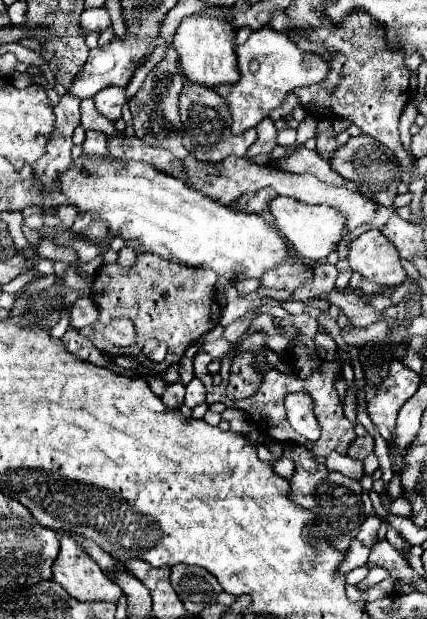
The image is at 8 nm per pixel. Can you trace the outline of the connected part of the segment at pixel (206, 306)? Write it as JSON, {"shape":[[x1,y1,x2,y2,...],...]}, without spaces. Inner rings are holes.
{"shape":[[138,254,132,268,122,268,120,264,104,264,92,282,92,300,96,302,100,316,90,328,82,328,80,334,90,338,94,346,104,348,104,352,110,356,128,354,134,356,140,364,162,372,170,364,180,362,186,348,208,334,220,322,220,304,214,288,216,280,218,276,214,272,202,268,184,268,180,264,172,264,170,260,160,260,152,254],[112,318,132,320,136,330,136,342,132,346,106,346,104,328,112,322],[148,340,160,340,168,346,168,354,162,362,150,362,142,354,142,346]]}

